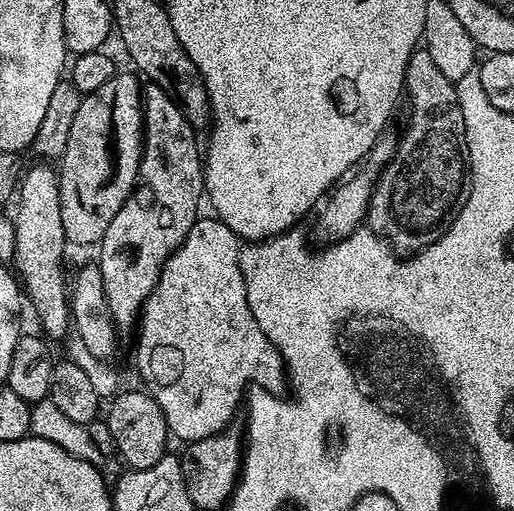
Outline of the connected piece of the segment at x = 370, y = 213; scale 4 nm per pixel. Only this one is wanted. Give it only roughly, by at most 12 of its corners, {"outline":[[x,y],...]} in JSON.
{"outline":[[416,48],[366,228],[403,255],[467,202],[455,81]]}

